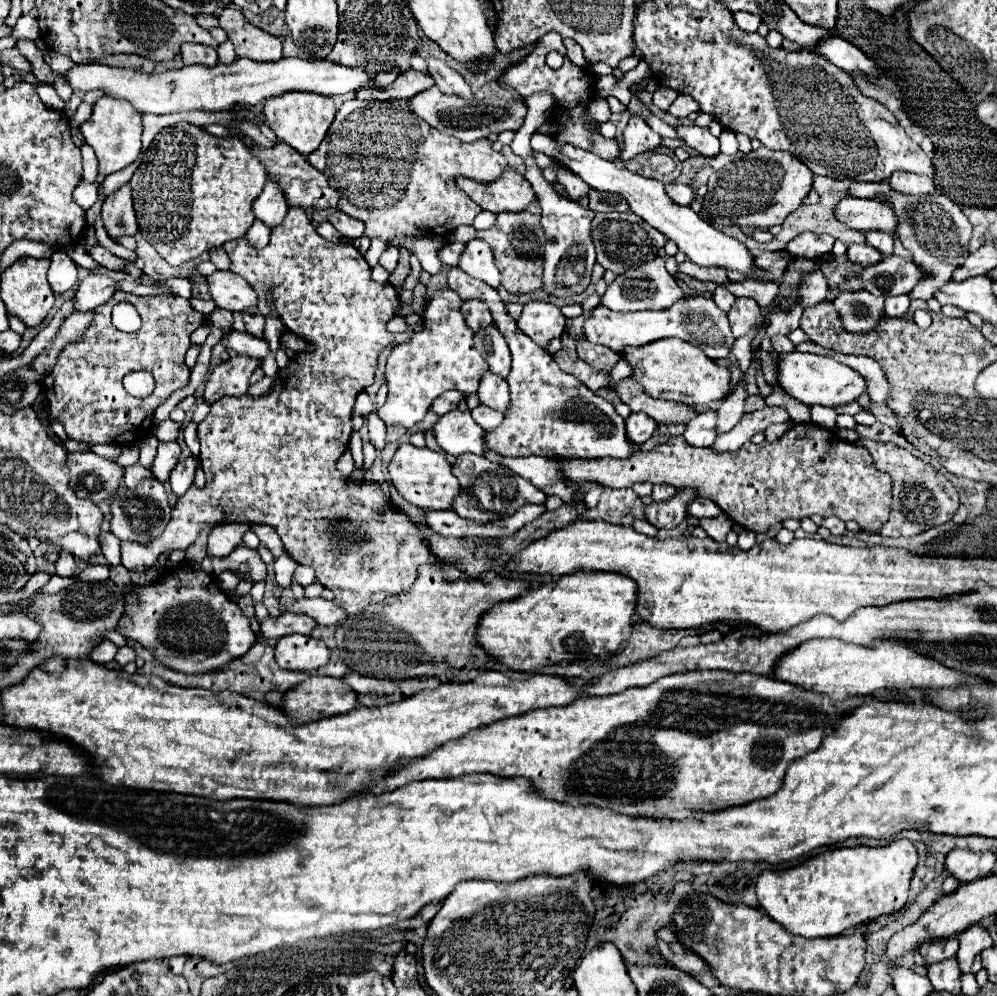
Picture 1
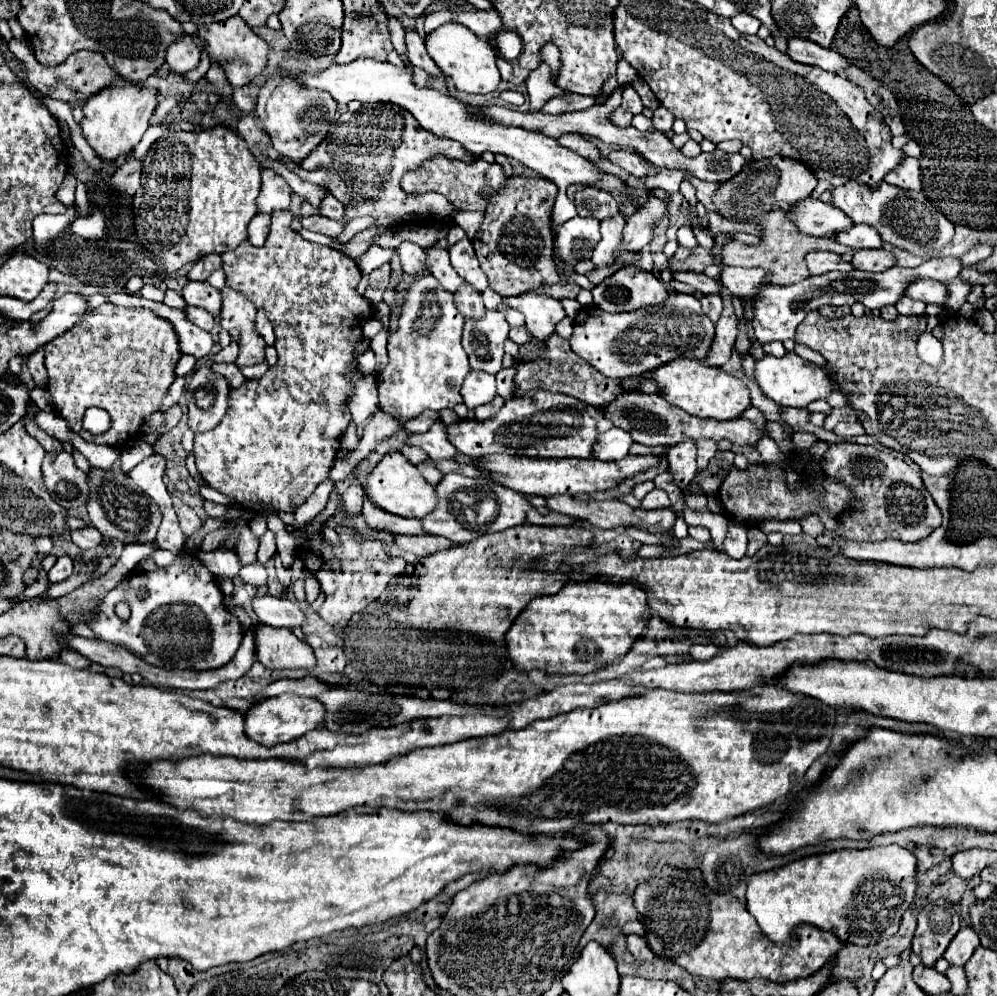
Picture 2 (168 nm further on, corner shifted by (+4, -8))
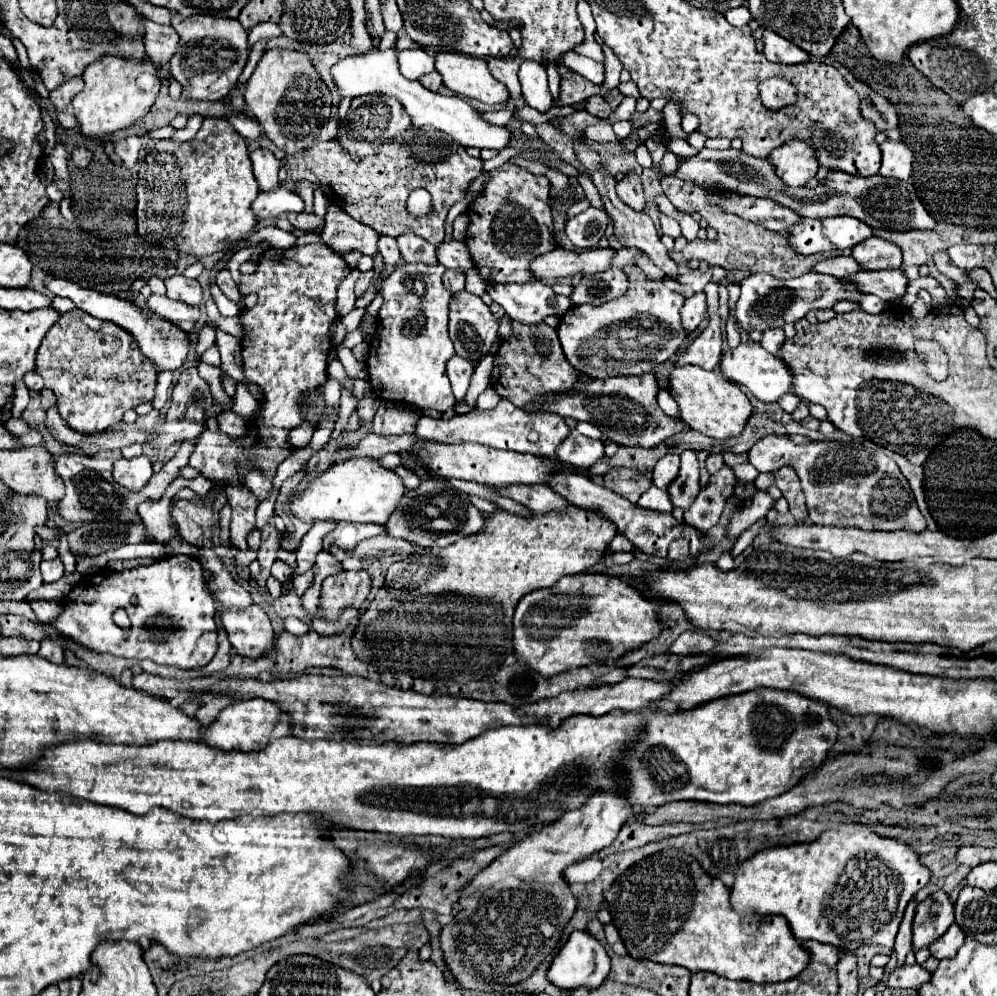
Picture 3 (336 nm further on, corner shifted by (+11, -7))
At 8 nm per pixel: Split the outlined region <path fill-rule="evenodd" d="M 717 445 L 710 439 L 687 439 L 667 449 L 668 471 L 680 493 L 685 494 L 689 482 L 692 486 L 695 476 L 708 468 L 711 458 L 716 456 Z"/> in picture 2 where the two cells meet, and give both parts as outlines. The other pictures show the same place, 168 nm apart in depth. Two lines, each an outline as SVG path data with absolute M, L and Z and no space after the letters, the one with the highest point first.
M687 439L683 443L677 444L677 446L670 447L668 451L668 471L670 472L673 484L679 488L679 492L685 494L689 489L684 489L690 485L692 486L696 470L696 440Z
M710 439L696 441L696 473L702 473L708 468L711 458L716 456L717 442Z

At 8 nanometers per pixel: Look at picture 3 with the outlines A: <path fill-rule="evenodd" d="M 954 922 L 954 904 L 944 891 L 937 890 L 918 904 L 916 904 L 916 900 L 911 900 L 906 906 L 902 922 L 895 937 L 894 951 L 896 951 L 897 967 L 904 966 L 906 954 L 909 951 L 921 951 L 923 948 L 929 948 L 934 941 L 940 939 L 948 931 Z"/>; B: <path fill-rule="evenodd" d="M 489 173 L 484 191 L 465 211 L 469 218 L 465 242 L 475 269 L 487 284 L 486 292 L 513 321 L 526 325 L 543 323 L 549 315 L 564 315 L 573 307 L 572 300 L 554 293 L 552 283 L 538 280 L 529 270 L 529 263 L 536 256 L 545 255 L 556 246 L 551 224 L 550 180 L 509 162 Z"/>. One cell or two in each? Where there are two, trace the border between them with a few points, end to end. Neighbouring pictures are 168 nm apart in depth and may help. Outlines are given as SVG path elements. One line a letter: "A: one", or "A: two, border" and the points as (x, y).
A: two, border (917, 904), (911, 922), (911, 947), (913, 949)
B: two, border (536, 278), (520, 283), (489, 282), (487, 284)

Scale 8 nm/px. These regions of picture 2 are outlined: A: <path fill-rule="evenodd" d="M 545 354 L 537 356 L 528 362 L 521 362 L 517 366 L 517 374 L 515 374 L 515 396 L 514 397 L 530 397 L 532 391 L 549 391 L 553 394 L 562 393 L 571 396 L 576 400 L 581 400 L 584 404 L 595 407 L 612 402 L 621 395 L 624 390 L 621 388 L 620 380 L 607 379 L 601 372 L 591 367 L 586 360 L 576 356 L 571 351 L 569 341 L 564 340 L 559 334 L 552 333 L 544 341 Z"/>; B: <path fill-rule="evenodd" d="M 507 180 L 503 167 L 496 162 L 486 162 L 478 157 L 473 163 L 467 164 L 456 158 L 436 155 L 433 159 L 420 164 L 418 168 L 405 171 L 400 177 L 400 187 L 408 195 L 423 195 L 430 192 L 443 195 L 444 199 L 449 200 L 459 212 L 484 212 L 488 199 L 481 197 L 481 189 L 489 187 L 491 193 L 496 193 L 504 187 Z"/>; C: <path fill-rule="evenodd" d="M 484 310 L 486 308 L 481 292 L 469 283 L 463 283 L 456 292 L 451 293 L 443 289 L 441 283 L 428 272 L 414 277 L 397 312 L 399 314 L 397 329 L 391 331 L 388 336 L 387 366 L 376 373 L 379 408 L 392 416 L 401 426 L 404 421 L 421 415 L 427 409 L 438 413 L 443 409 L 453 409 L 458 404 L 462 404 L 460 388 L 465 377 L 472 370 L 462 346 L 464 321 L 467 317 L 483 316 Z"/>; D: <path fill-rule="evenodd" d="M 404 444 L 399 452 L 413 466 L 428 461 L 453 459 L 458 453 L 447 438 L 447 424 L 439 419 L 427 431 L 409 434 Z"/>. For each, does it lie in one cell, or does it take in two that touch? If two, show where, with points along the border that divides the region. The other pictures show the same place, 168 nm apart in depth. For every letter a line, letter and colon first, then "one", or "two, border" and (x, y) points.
A: one
B: one
C: two, border (454, 293), (455, 305), (465, 318)
D: two, border (405, 445), (420, 447), (430, 460)

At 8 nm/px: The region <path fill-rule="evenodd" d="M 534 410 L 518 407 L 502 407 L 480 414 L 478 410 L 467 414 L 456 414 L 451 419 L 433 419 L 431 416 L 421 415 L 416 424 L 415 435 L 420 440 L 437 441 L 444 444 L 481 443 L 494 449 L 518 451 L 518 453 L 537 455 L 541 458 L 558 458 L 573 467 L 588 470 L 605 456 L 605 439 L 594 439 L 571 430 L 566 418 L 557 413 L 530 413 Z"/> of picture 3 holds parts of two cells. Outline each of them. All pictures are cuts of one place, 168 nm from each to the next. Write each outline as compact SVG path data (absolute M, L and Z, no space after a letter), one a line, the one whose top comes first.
M502 407L480 414L478 410L467 414L456 414L451 419L433 419L431 416L421 415L416 424L415 435L420 440L437 441L444 444L481 443L494 449L518 451L518 453L537 455L541 458L555 458L557 447L560 447L569 432L571 432L566 418L557 413L530 413L534 410L518 407Z
M571 430L560 447L555 458L573 467L588 470L605 456L605 439L594 439Z

